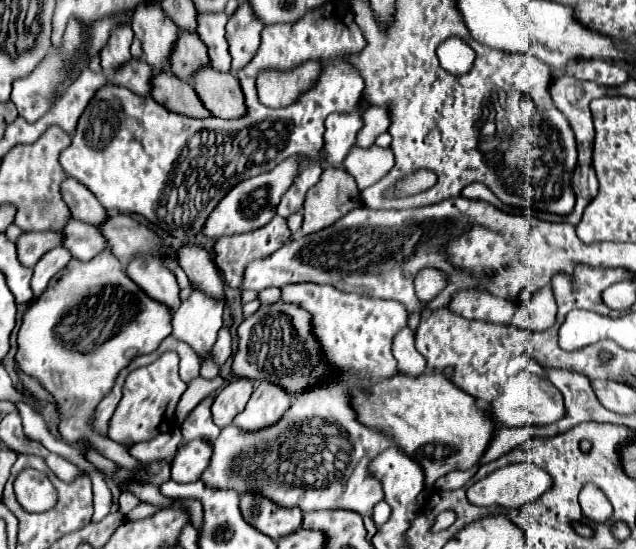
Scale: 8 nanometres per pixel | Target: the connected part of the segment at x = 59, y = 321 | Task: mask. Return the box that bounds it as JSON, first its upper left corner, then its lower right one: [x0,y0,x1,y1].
[17,250,171,470]

